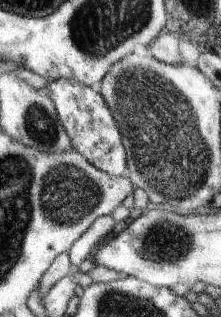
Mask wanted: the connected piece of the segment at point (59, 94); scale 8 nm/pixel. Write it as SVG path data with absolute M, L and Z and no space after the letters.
M57 79L47 84L45 90L53 100L59 118L71 137L74 149L87 157L99 170L113 176L123 176L128 170L127 151L123 133L100 90L89 88L77 80Z

